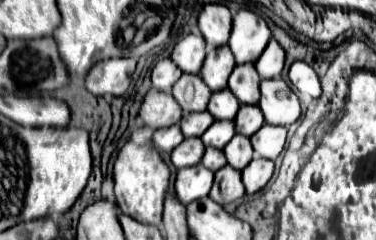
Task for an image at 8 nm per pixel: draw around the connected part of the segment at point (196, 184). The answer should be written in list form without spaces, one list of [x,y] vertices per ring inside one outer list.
[[[201,163],[177,171],[175,191],[183,205],[189,205],[191,201],[205,197],[211,185],[213,185],[213,171],[205,169]]]

